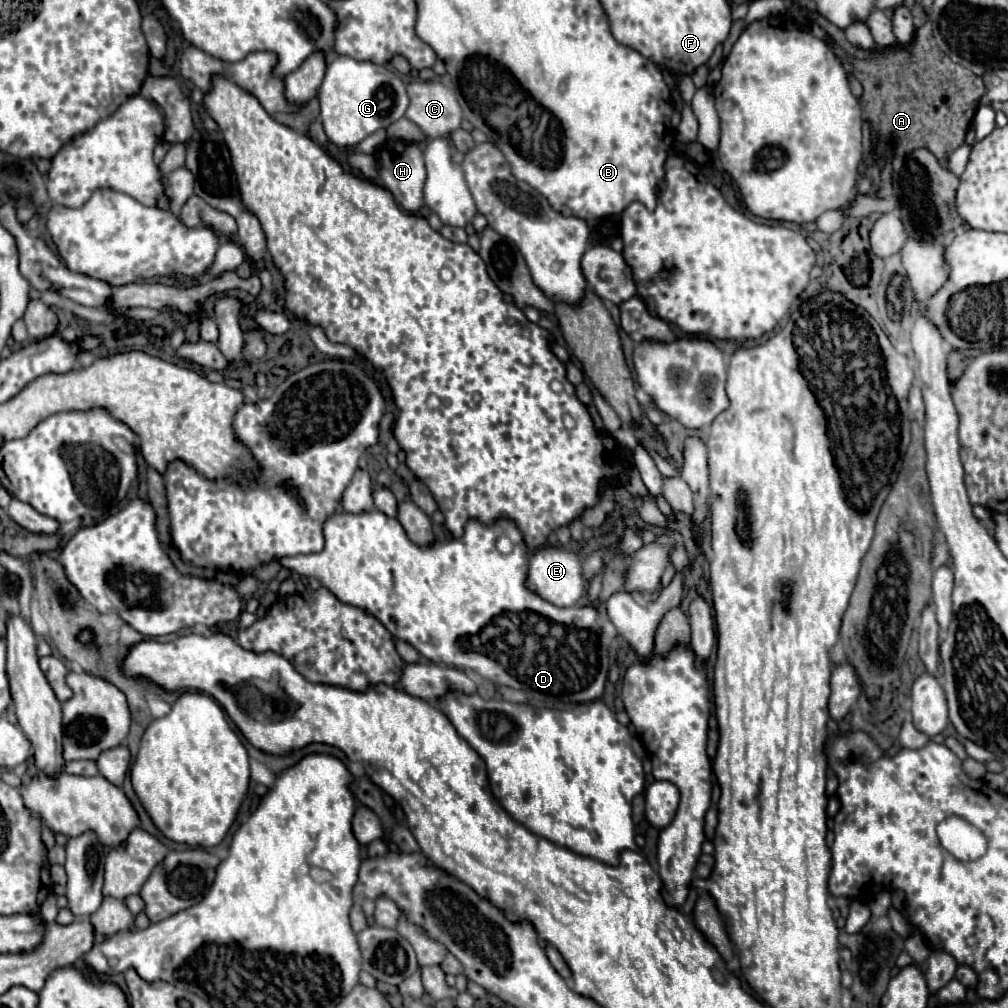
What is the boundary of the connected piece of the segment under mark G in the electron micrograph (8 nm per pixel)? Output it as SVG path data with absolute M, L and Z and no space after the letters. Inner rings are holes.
M345 55L335 57L327 65L327 73L319 89L319 101L321 123L325 127L327 137L337 147L355 145L375 133L379 127L389 127L391 123L399 121L409 107L405 83L395 71L369 61L361 63Z

